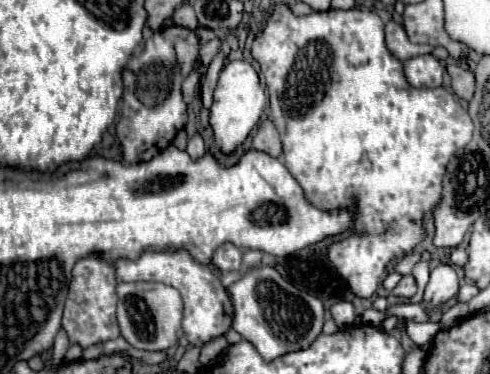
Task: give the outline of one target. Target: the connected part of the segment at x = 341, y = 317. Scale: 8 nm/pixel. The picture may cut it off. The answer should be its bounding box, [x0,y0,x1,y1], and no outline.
[331,300,357,328]

